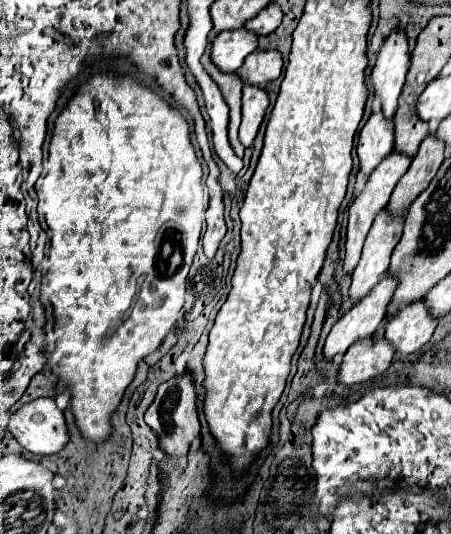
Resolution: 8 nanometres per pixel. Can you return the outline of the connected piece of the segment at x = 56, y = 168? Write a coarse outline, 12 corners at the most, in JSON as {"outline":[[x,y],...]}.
{"outline":[[93,75],[41,185],[55,393],[91,445],[185,303],[185,117]]}

